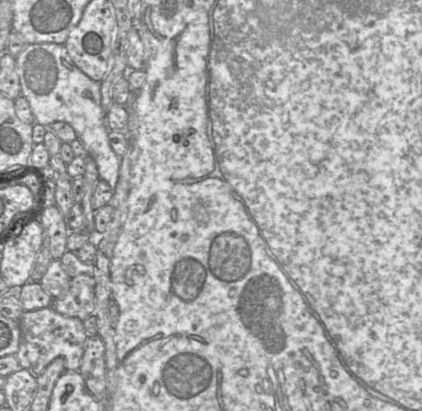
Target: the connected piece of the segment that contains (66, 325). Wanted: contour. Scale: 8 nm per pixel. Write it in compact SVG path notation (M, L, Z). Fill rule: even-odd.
M53 307L24 311L19 319L20 345L16 353L21 368L39 376L58 357L65 360L66 370L79 370L89 335L83 321L57 312Z

